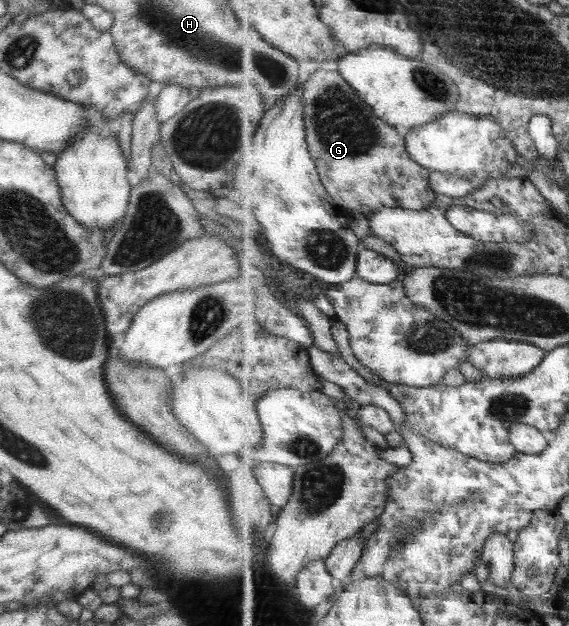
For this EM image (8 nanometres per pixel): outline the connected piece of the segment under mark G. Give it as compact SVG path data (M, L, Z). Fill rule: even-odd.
M317 69L303 89L306 139L334 204L368 218L383 207L419 211L435 203L431 196L437 193L430 185L430 170L415 162L406 150L404 133L379 118L338 70Z

